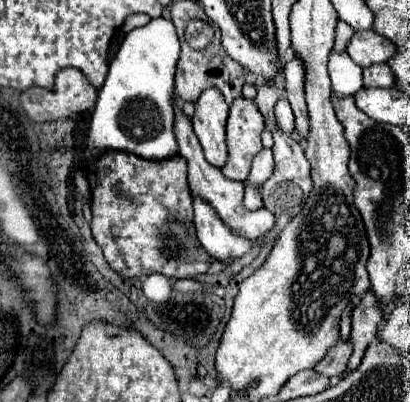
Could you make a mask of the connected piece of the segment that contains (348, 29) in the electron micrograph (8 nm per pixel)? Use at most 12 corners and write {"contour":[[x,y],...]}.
{"contour":[[346,22],[336,26],[334,50],[346,50],[354,28]]}

